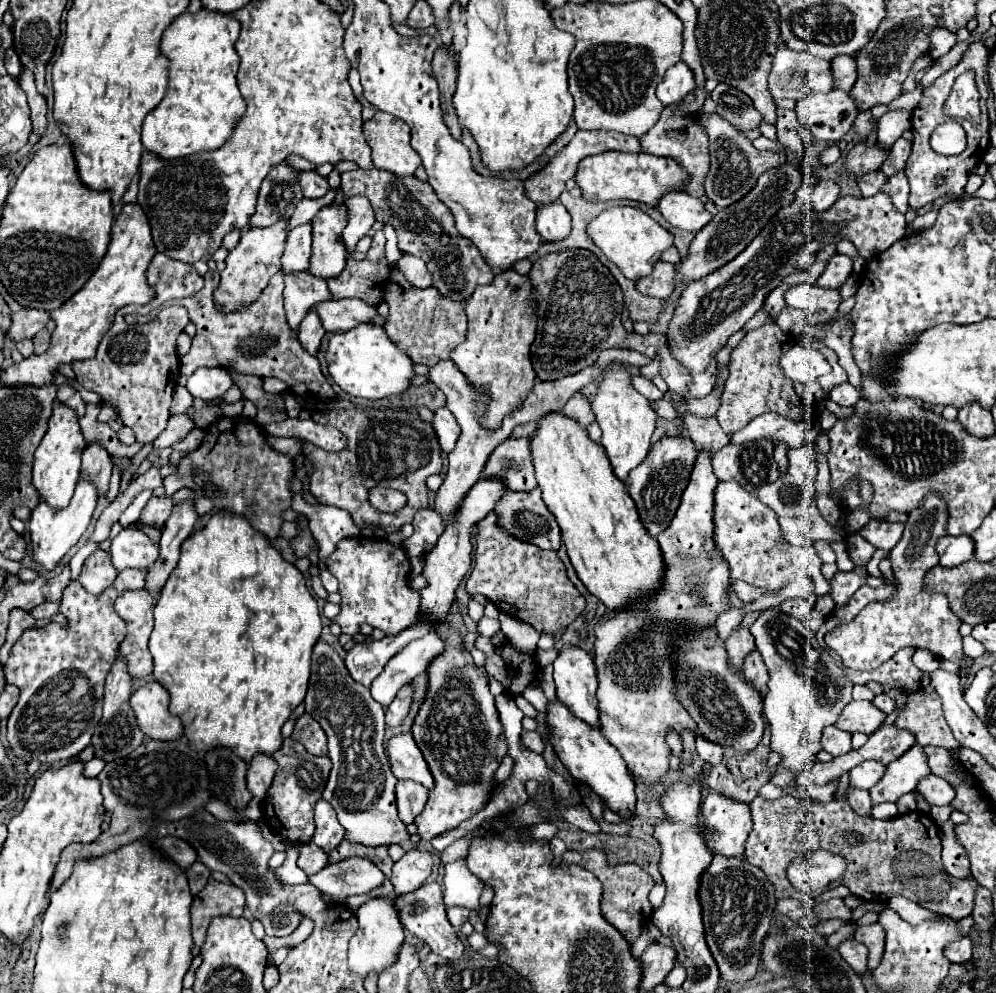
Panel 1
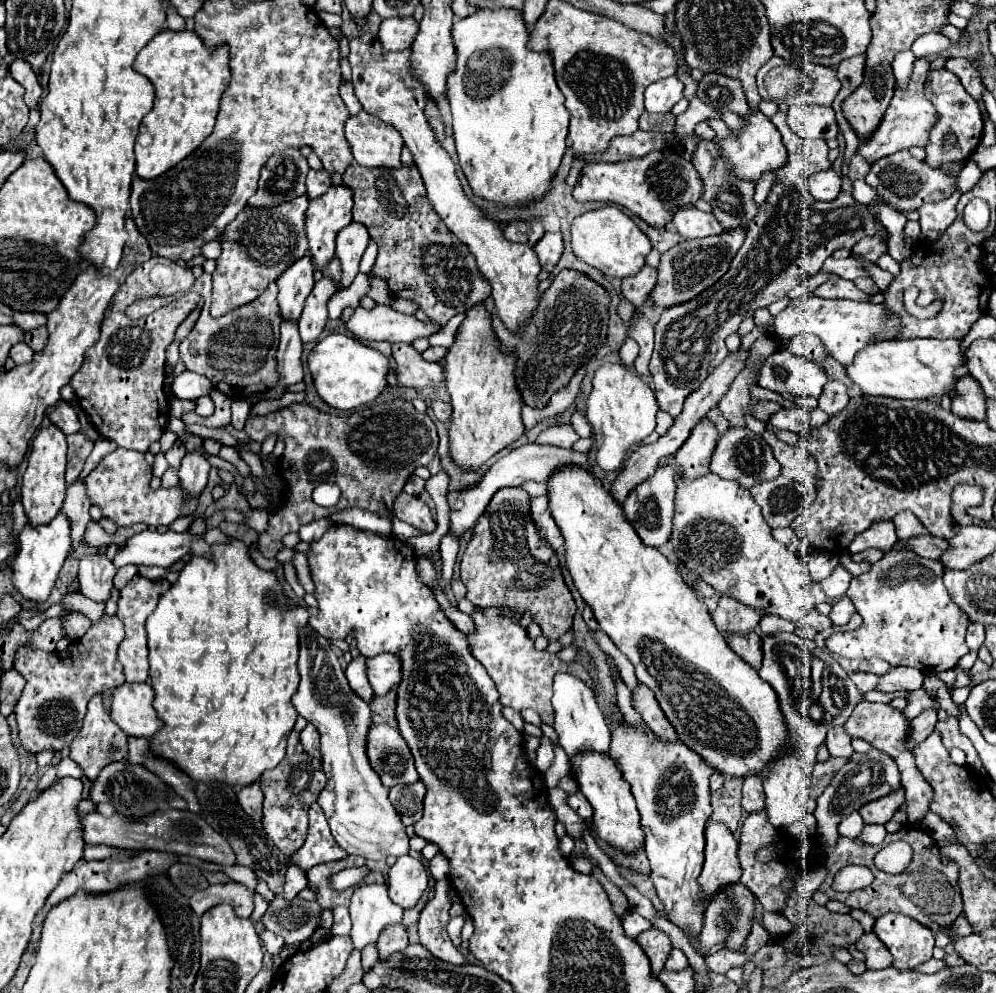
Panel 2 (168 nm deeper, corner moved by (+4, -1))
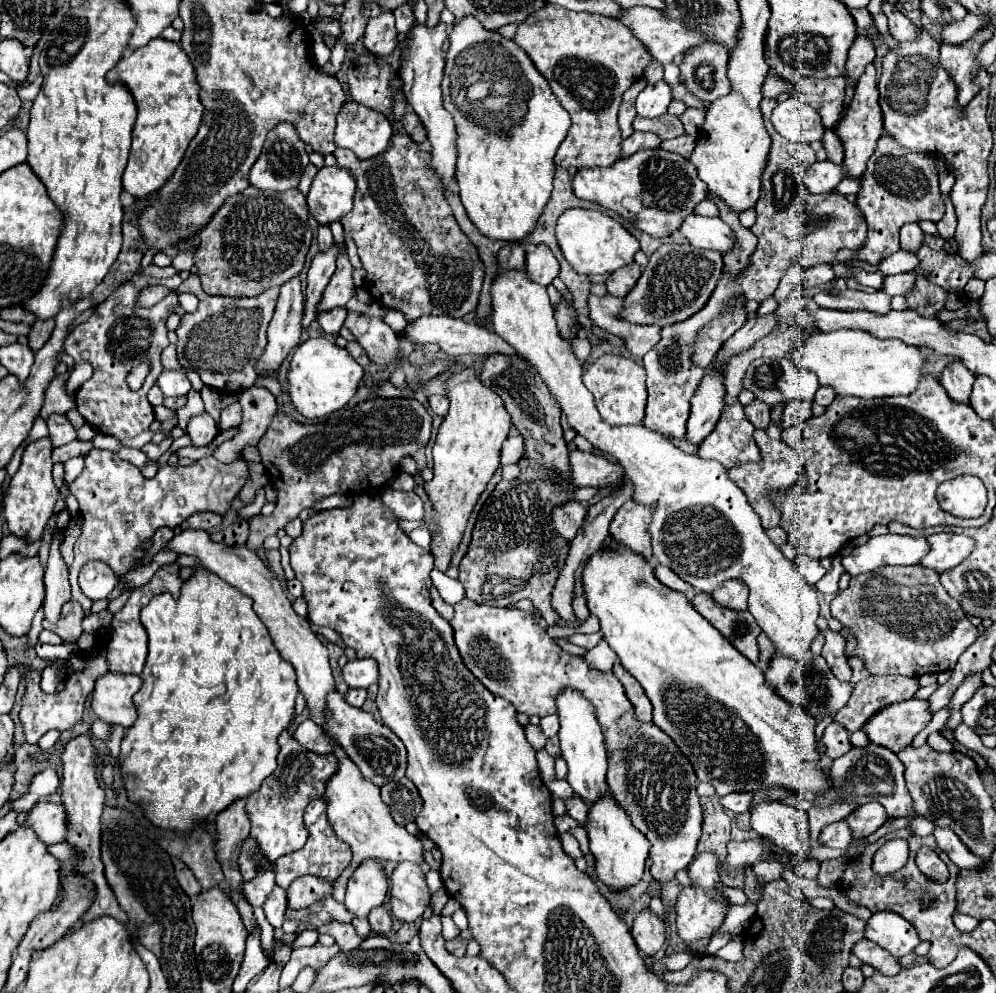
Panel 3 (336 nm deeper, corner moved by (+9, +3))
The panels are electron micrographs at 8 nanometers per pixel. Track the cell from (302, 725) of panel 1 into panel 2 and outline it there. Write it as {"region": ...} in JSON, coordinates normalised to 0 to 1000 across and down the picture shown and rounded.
{"region":[[[308,730],[304,736],[302,736],[302,750],[304,754],[316,762],[316,764],[322,764],[322,756],[320,756],[320,738],[314,730]]]}

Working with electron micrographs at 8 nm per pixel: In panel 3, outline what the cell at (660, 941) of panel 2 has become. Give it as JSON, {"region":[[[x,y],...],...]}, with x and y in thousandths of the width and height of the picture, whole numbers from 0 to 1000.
{"region":[[[649,915],[639,921],[635,932],[635,944],[649,964],[657,964],[669,948],[669,934],[665,925],[661,925],[653,915]]]}

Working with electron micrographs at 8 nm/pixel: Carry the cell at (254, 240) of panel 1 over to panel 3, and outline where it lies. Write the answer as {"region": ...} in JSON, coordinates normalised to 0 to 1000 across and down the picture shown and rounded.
{"region":[[[247,188],[237,198],[227,200],[227,204],[219,210],[211,225],[201,233],[201,249],[195,263],[203,289],[209,297],[223,299],[255,299],[269,289],[279,289],[303,273],[311,241],[313,233],[309,227],[309,206],[307,198],[299,190],[277,194]]]}

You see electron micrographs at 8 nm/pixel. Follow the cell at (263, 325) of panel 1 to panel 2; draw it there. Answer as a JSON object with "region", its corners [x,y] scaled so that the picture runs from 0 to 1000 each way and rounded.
{"region":[[[204,275],[196,287],[194,293],[198,293],[204,301],[204,313],[194,329],[194,333],[182,343],[182,362],[186,364],[190,374],[206,378],[220,394],[228,396],[230,400],[254,400],[258,396],[266,396],[270,388],[278,386],[278,347],[280,347],[280,327],[282,327],[282,315],[278,307],[278,287],[272,285],[264,297],[260,297],[256,303],[226,315],[224,319],[212,319],[210,317],[210,305],[212,305],[212,277]]]}

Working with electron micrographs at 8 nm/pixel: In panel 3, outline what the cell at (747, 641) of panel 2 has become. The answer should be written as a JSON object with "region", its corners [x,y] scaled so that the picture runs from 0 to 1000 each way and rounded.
{"region":[[[701,597],[695,607],[701,613],[701,617],[707,623],[711,623],[749,664],[753,664],[755,668],[763,666],[763,654],[759,650],[763,631],[751,615],[727,613],[719,609],[709,597]]]}

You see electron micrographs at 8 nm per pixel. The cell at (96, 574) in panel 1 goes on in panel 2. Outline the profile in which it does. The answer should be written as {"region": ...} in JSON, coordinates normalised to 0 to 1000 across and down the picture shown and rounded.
{"region":[[[85,559],[79,565],[79,589],[81,597],[93,605],[105,607],[113,593],[113,581],[117,571],[105,559]]]}

